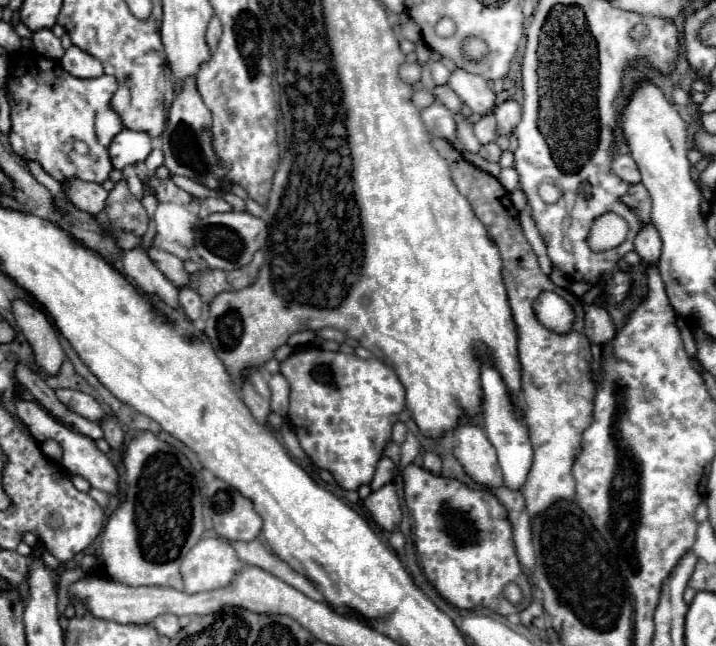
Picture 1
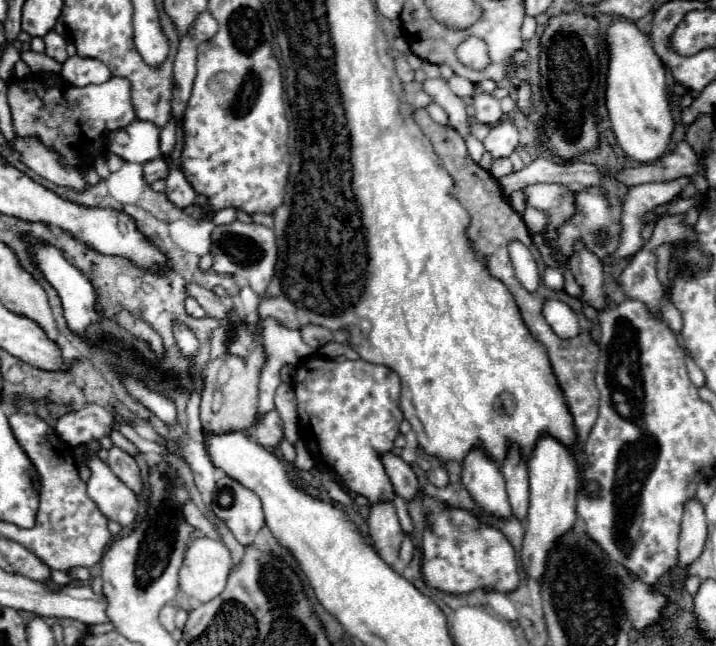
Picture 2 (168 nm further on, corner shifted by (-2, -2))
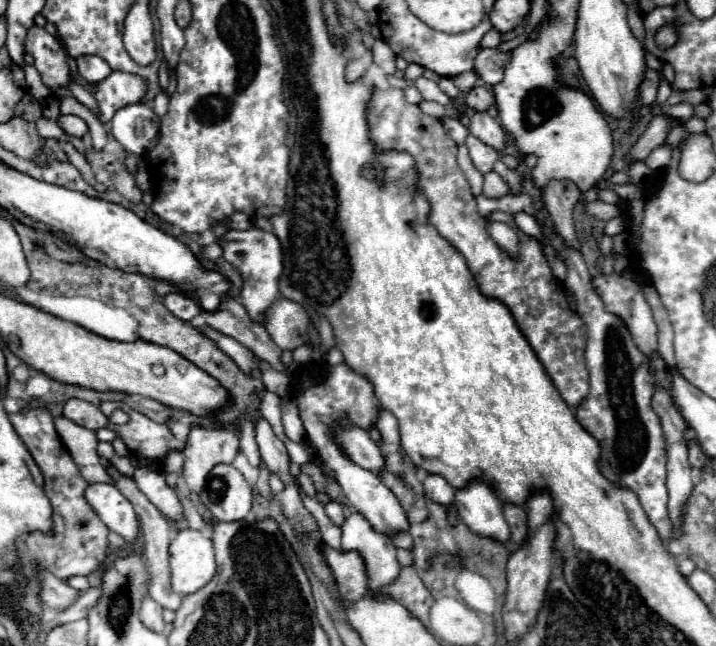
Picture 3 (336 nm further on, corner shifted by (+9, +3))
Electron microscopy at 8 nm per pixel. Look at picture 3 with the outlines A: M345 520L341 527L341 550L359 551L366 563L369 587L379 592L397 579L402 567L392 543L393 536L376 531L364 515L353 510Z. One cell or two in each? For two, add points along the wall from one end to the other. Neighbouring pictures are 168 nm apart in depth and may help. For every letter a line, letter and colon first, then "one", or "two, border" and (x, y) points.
A: one

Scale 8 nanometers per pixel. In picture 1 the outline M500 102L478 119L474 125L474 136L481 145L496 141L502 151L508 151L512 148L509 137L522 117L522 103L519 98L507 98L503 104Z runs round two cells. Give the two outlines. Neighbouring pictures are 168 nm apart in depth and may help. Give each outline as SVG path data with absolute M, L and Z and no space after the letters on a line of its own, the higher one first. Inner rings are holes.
M507 98L503 104L501 101L495 104L491 112L497 119L498 137L496 143L502 148L502 151L511 150L512 144L509 137L515 131L522 117L522 103L519 98Z
M491 111L487 112L487 114L482 115L481 119L478 119L474 127L474 136L476 137L478 142L481 143L481 145L497 141L497 119L494 118L494 114Z

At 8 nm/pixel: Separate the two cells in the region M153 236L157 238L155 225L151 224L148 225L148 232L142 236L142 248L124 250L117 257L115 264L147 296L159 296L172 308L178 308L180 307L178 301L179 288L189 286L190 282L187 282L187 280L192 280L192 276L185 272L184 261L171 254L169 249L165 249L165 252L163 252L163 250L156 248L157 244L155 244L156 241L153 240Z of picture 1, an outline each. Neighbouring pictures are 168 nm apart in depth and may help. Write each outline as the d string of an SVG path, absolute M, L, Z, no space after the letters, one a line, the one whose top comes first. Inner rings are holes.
M151 224L148 225L148 232L142 236L142 248L124 250L117 257L115 264L147 296L159 296L172 308L178 308L179 288L153 265L145 252L145 248L155 244L153 236L157 238L155 225Z
M153 244L145 248L145 252L153 265L165 274L165 277L176 287L189 286L190 282L187 282L187 280L192 280L192 276L185 272L184 261L171 254L169 249L165 249L165 252L163 252L156 246L157 244Z

